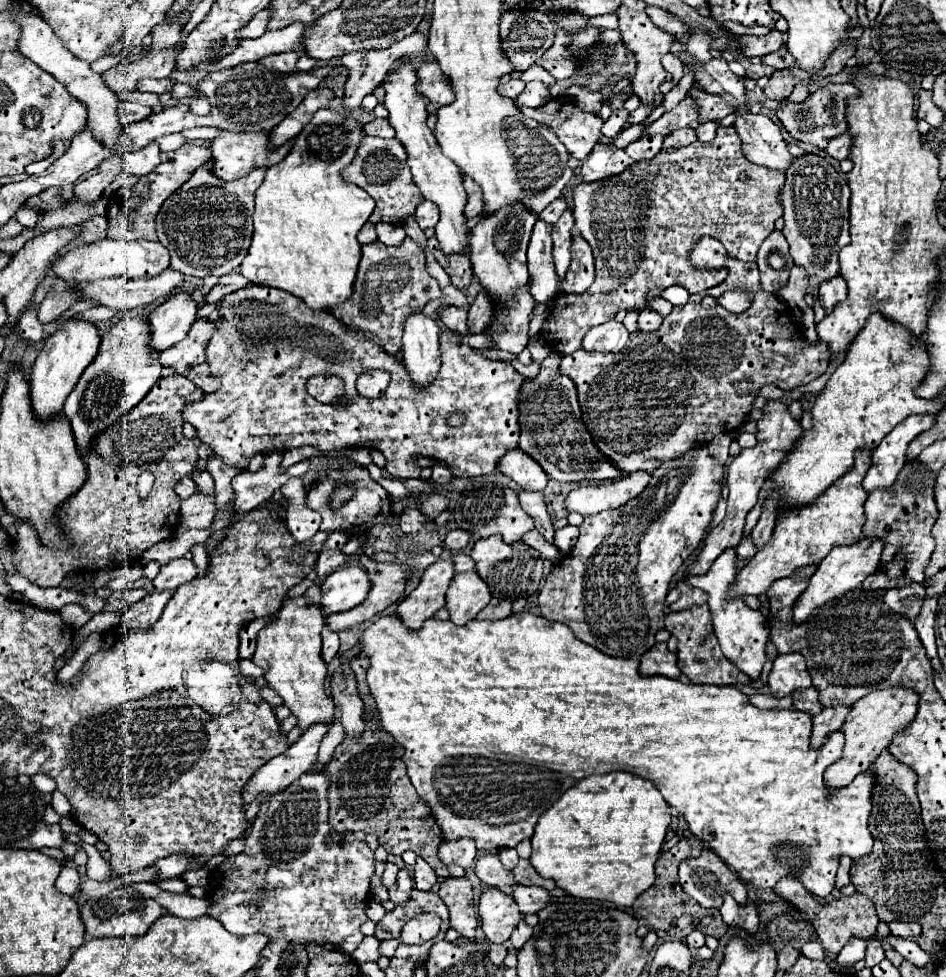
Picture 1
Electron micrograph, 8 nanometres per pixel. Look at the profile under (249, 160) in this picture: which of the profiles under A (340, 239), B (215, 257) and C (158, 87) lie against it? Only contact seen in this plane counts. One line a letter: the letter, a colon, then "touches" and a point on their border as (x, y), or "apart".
A: touches (282, 158)
B: touches (235, 179)
C: apart

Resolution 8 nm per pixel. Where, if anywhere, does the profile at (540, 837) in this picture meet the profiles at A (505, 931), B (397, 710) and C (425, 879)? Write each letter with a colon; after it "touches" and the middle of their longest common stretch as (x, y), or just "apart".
A: apart
B: touches (603, 773)
C: apart

